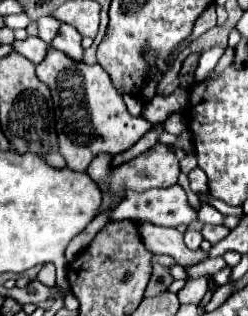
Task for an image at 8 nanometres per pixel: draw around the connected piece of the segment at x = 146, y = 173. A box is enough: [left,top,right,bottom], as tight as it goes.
[87,144,179,190]

